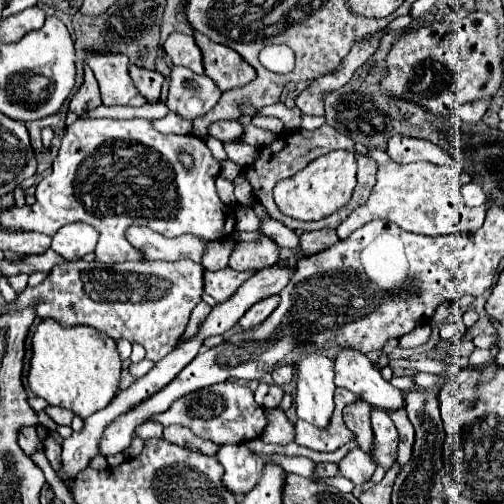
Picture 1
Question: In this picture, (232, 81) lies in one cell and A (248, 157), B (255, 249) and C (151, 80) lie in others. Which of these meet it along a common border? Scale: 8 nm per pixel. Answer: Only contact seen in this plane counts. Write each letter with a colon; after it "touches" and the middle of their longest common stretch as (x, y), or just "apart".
A: apart
B: apart
C: apart

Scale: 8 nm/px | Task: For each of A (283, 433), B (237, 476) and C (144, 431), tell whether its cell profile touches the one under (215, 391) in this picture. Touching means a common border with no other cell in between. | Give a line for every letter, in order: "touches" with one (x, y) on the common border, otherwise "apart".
A: touches (265, 422)
B: touches (231, 444)
C: touches (157, 422)

